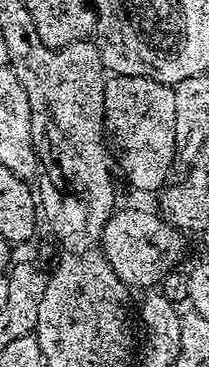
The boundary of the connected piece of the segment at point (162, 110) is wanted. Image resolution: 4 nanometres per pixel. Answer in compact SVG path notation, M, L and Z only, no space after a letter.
M111 75L106 81L106 131L113 147L118 147L118 160L127 182L138 192L157 193L171 179L176 150L175 101L171 85L146 76Z

